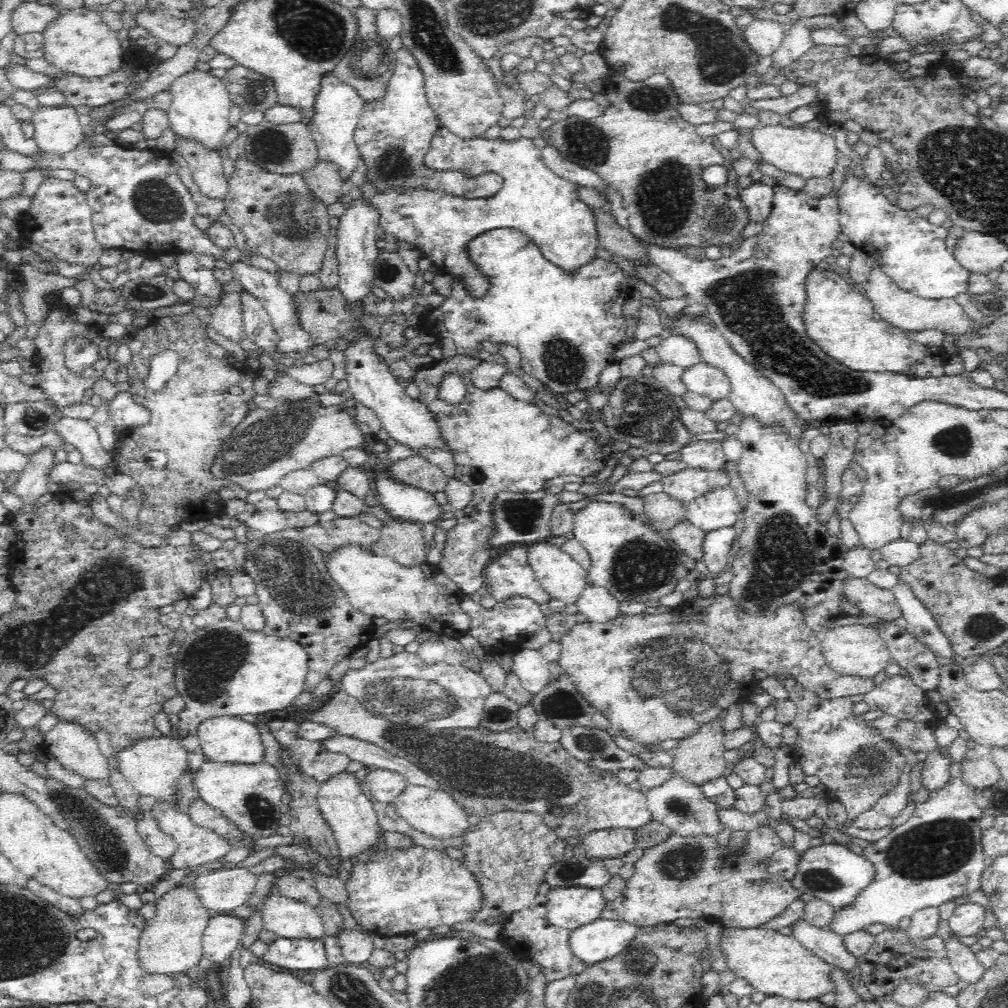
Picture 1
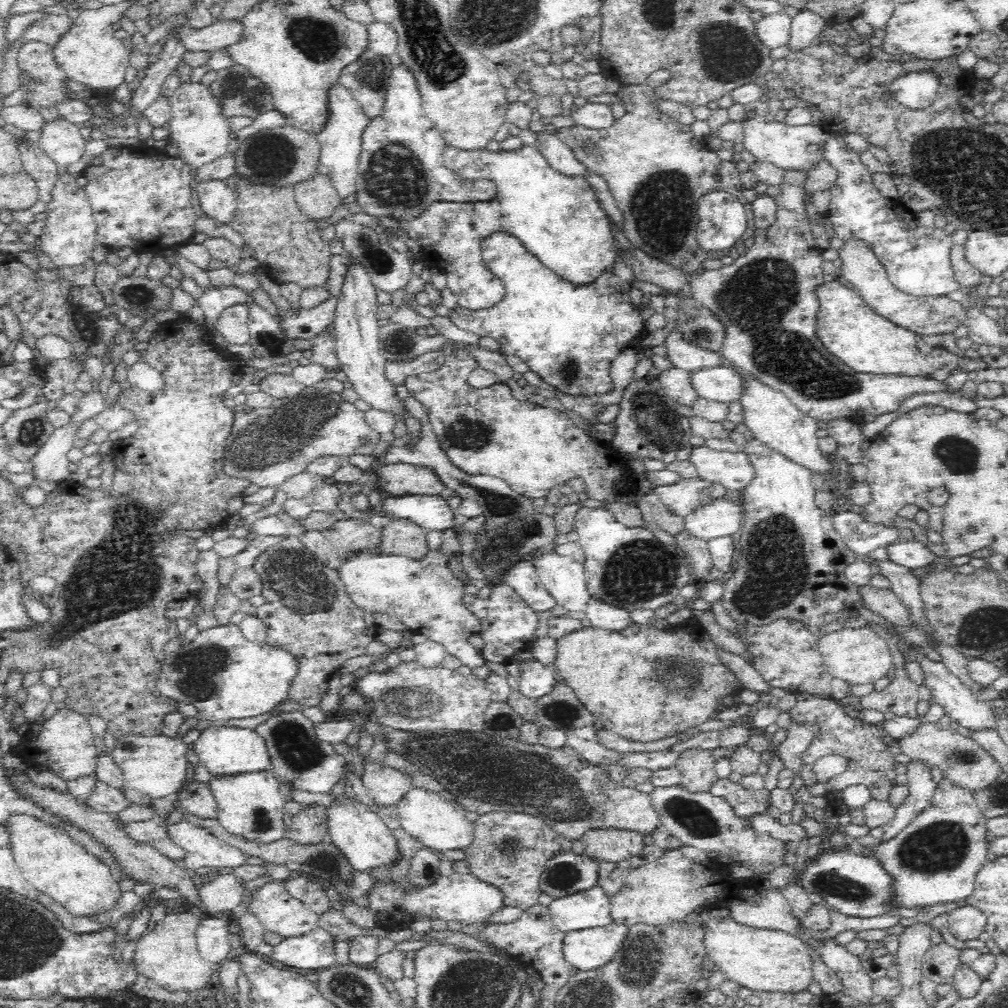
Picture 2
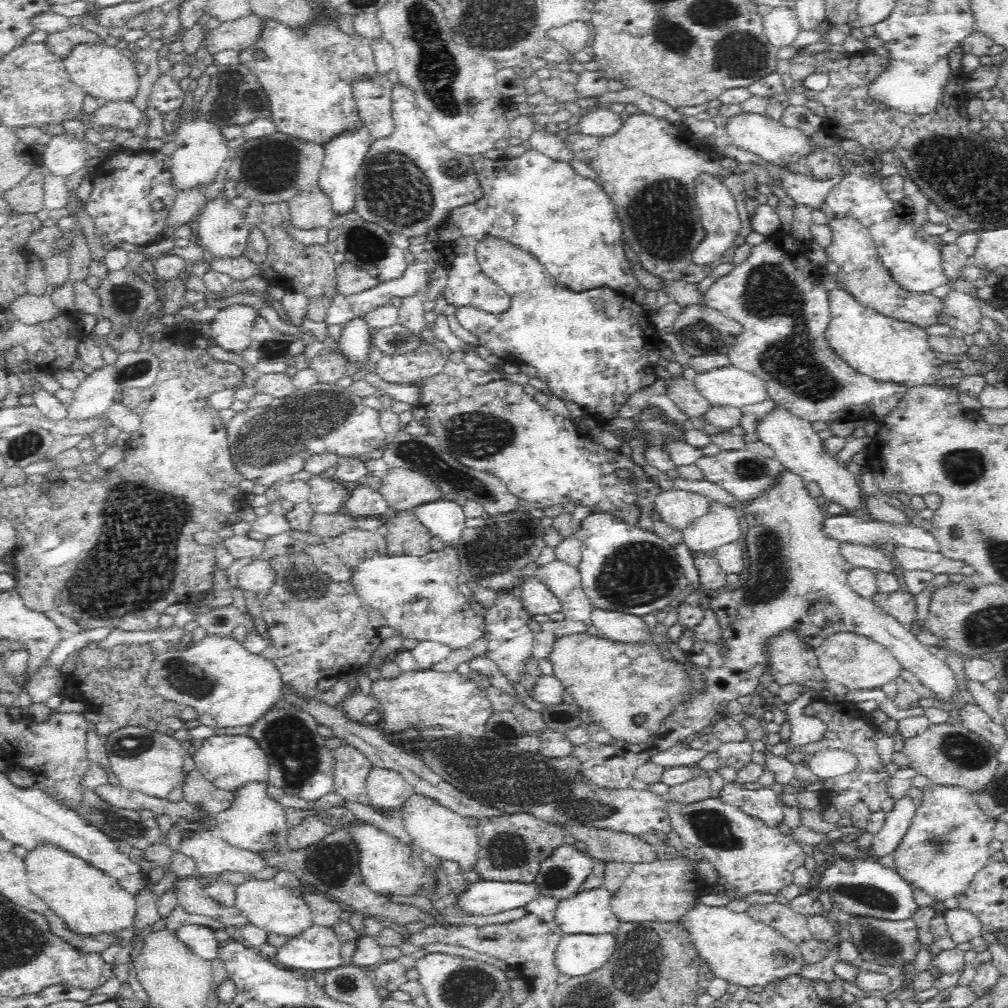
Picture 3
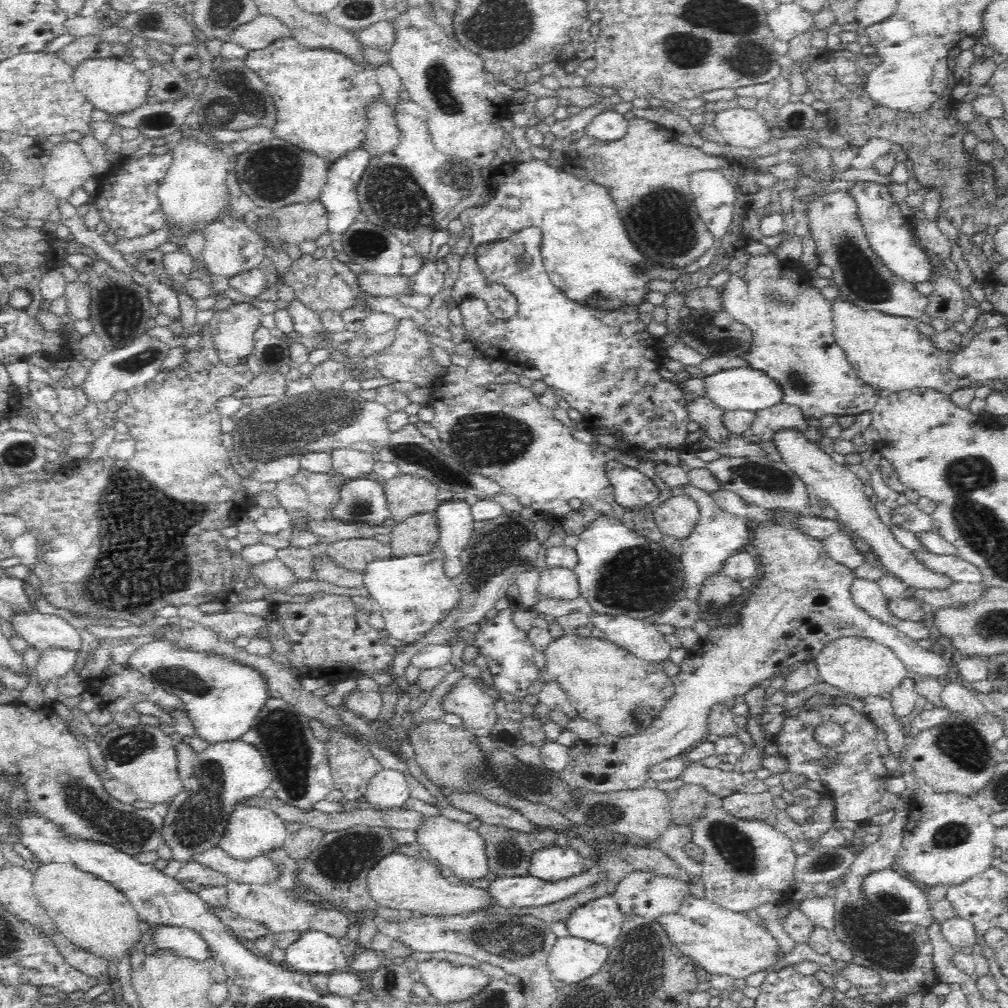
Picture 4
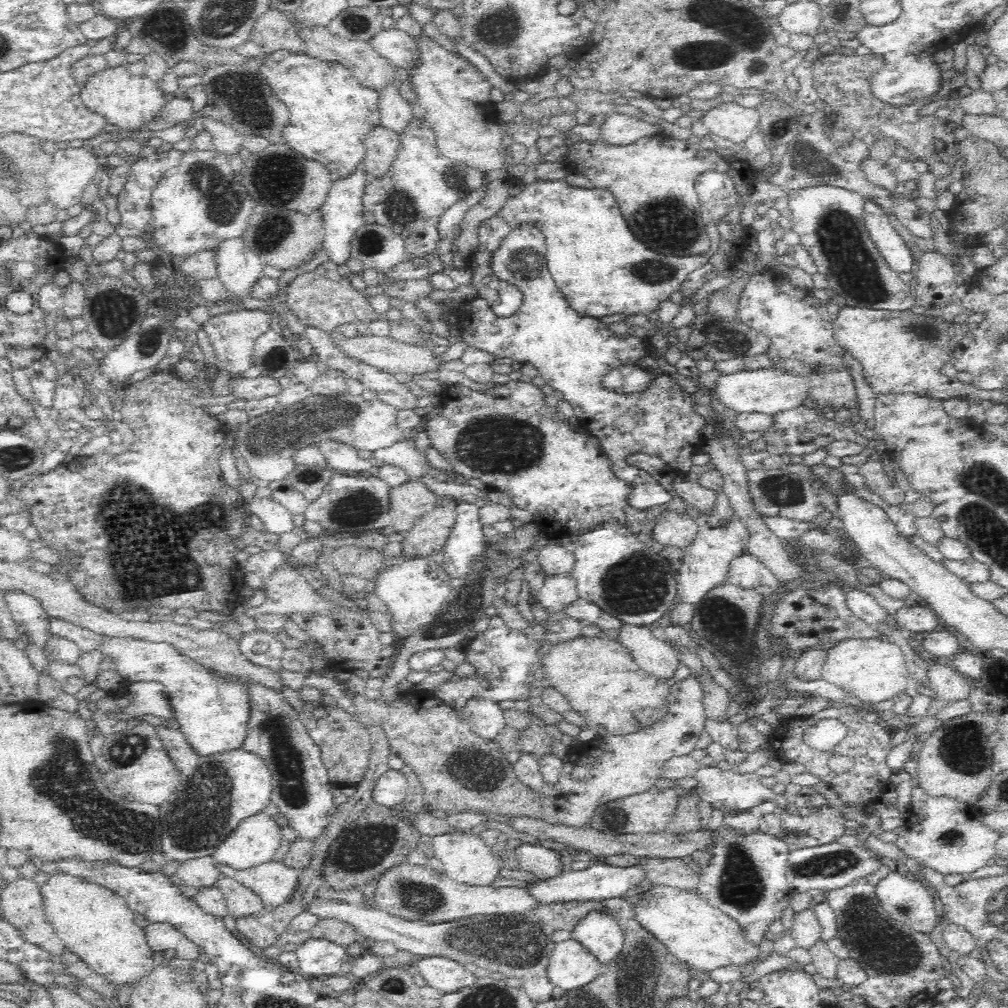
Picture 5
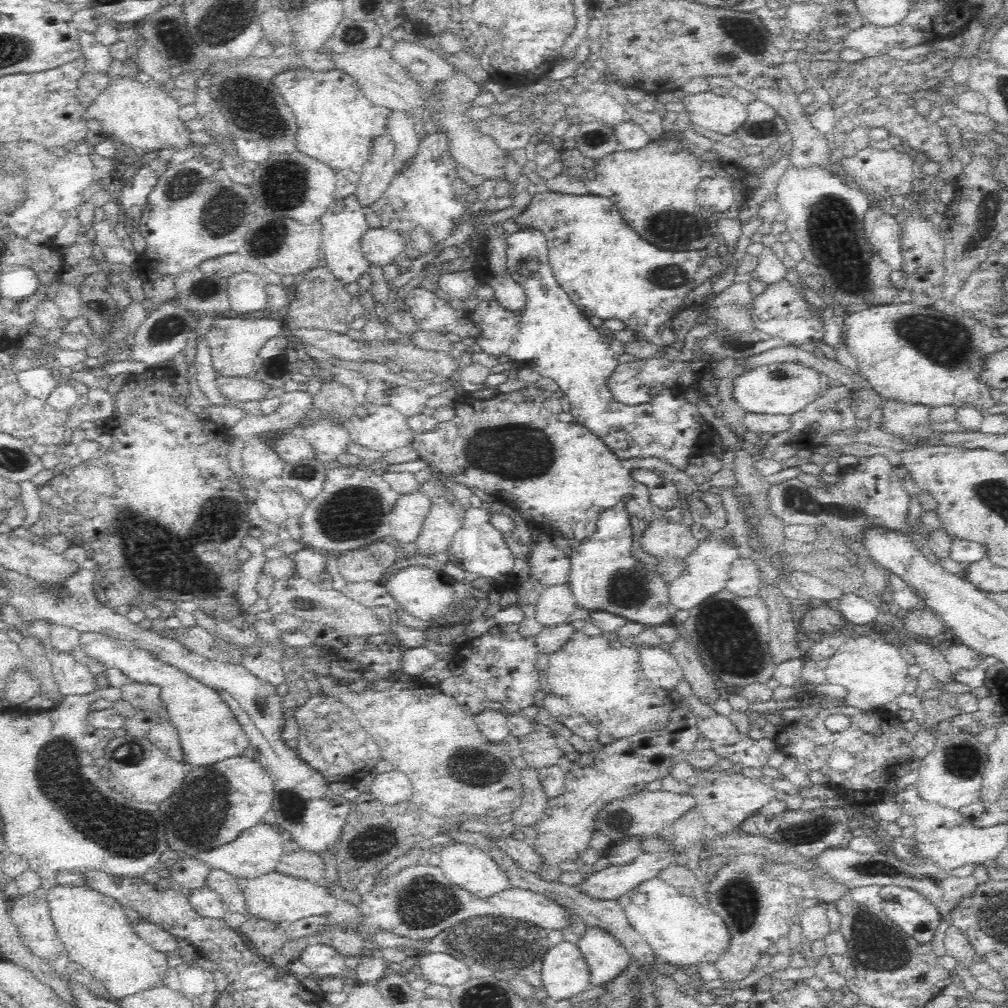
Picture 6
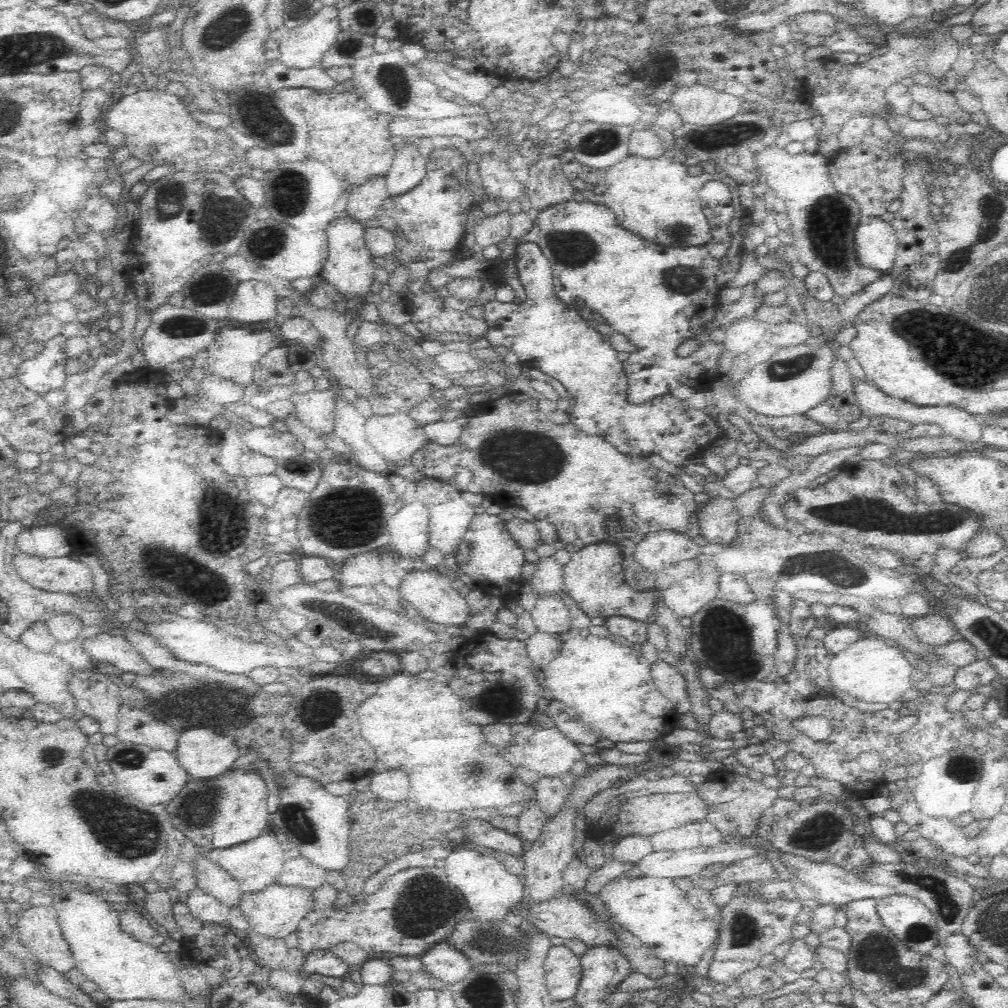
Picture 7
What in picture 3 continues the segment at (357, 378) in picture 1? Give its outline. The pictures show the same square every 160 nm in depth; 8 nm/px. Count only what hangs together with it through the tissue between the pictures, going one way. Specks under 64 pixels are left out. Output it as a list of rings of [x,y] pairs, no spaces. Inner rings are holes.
[[[356,318],[346,323],[338,340],[340,350],[348,362],[358,362],[360,368],[368,362],[368,354],[373,345],[370,328],[365,325],[364,318]]]

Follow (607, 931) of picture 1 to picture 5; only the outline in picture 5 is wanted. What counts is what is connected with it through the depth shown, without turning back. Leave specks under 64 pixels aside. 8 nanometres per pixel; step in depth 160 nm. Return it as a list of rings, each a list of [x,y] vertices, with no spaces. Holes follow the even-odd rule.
[[[574,939],[555,943],[549,956],[547,976],[553,986],[568,992],[590,984],[600,974],[601,964]]]

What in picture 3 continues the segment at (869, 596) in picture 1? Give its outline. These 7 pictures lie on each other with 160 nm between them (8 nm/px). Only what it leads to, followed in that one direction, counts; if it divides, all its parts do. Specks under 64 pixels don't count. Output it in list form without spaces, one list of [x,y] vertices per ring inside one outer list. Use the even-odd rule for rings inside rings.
[[[906,589],[886,595],[879,592],[874,596],[873,602],[884,613],[892,616],[898,623],[909,626],[917,616],[916,598],[908,593]]]

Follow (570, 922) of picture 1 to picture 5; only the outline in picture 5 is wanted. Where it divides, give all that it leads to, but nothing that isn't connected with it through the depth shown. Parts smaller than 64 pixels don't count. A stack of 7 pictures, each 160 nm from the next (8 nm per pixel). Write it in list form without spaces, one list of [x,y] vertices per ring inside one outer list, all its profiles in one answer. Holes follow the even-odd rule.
[[[590,910],[571,932],[571,938],[593,954],[601,966],[608,966],[624,946],[623,930],[616,917],[601,910]]]

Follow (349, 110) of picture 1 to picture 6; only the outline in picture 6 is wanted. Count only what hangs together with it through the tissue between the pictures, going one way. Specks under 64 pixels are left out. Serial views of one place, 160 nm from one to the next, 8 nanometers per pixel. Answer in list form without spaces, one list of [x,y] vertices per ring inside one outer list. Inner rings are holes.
[[[350,198],[346,202],[332,202],[327,214],[320,222],[323,226],[323,265],[330,269],[334,278],[337,278],[349,288],[364,287],[368,281],[373,264],[366,260],[364,253],[362,253],[361,238],[370,228],[372,219],[360,208],[360,204],[354,198]]]

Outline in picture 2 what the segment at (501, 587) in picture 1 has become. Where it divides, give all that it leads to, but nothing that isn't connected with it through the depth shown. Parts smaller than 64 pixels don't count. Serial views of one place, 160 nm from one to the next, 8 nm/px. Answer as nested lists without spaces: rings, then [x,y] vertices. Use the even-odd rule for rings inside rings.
[[[532,559],[521,560],[503,577],[502,583],[514,588],[523,602],[534,612],[546,612],[556,606],[556,600],[540,581]]]

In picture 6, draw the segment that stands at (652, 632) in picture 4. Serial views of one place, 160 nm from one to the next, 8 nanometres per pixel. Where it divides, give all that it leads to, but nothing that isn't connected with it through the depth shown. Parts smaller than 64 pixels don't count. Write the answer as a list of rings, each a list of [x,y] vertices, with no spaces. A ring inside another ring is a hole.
[[[639,646],[640,663],[646,678],[663,690],[675,690],[683,670],[665,646]]]

